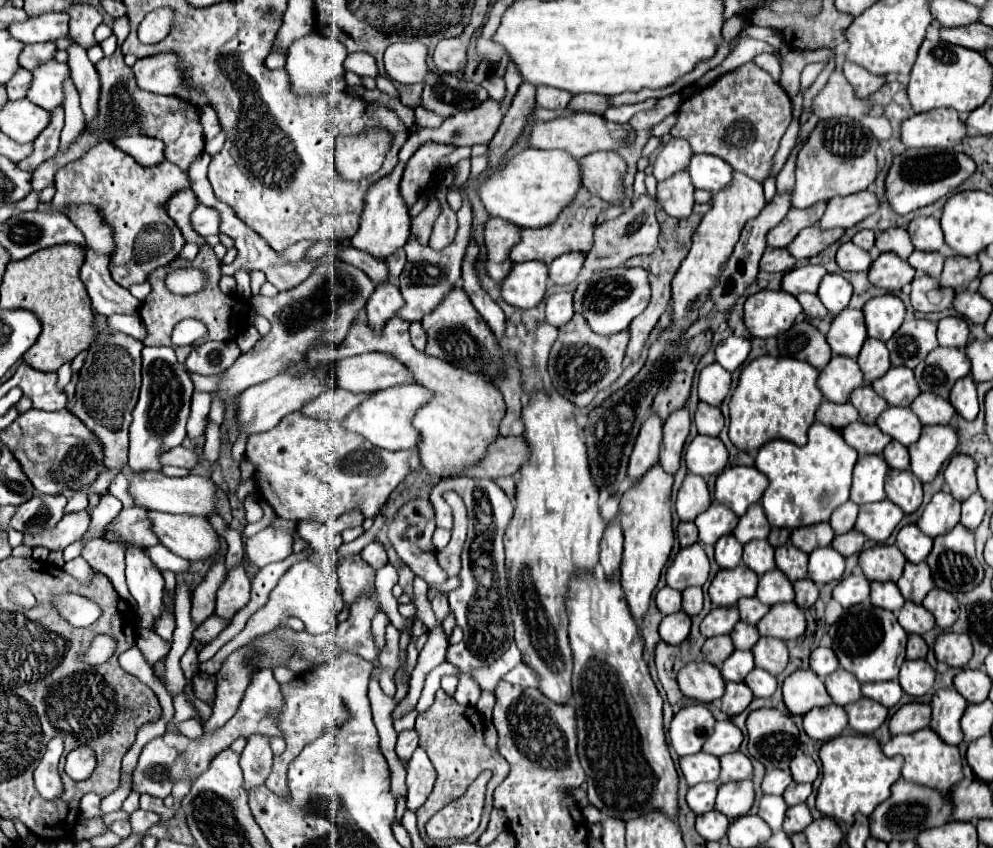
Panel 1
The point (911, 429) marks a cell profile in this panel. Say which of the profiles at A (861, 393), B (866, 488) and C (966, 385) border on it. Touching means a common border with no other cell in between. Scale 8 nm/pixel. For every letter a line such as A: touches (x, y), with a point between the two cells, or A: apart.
A: touches (881, 413)
B: apart
C: apart

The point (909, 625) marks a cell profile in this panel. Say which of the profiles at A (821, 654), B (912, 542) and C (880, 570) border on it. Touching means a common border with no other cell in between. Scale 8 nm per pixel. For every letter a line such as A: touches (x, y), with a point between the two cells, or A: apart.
A: apart
B: apart
C: apart

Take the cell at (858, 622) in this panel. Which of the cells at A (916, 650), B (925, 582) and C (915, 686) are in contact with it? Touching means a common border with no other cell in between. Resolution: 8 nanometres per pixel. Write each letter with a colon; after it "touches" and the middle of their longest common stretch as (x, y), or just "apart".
A: touches (905, 647)
B: apart
C: touches (898, 668)

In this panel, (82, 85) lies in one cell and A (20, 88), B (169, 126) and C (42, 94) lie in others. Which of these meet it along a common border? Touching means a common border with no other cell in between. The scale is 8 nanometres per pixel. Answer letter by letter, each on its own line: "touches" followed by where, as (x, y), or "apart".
A: apart
B: touches (99, 90)
C: touches (69, 69)

